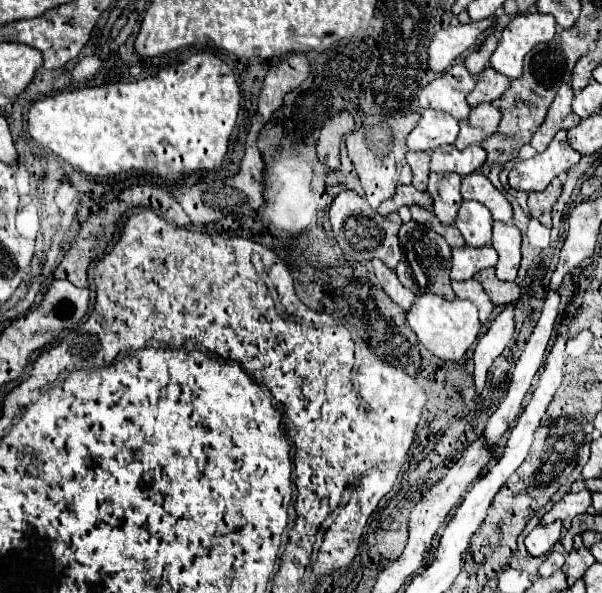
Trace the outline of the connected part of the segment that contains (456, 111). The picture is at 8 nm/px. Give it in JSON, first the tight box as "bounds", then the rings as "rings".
{"bounds":[420,64,476,120],"rings":[[[454,64],[442,76],[432,80],[420,92],[420,108],[434,108],[452,114],[456,120],[468,116],[470,106],[466,96],[476,86],[472,74],[464,68],[464,64]]]}

